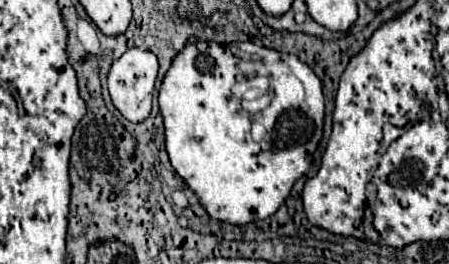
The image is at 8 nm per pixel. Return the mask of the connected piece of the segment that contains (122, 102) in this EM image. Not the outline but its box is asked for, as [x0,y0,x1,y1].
[108,47,158,123]

